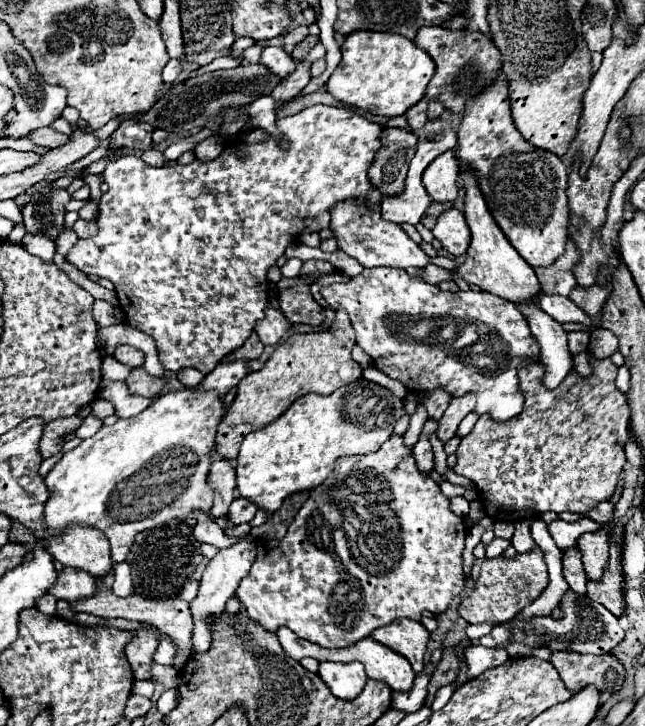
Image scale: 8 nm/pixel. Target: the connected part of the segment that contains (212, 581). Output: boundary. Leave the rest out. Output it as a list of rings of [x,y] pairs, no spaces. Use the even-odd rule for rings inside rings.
[[[247,535],[241,538],[237,543],[219,551],[207,565],[207,569],[203,571],[201,577],[201,585],[199,585],[199,593],[197,597],[191,601],[191,611],[193,611],[193,621],[195,621],[195,629],[193,629],[193,653],[195,651],[207,651],[211,645],[211,627],[207,623],[209,617],[213,615],[221,615],[225,611],[225,603],[231,595],[235,595],[237,591],[237,583],[249,573],[251,565],[257,556],[257,538]]]

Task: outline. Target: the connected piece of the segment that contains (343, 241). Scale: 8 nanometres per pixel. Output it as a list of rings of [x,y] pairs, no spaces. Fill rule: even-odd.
[[[337,203],[337,207],[333,207],[333,219],[329,229],[337,239],[337,247],[349,257],[357,259],[365,269],[373,267],[407,269],[407,267],[425,267],[429,263],[429,255],[415,241],[411,241],[399,225],[381,221],[379,207],[377,211],[365,211],[365,215],[361,215],[361,211],[353,207],[353,203]]]

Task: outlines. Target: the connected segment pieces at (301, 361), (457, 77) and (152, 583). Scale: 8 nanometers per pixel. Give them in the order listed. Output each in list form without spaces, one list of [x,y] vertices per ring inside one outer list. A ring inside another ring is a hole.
[[[337,311],[335,321],[329,329],[319,333],[293,333],[287,337],[285,345],[279,345],[269,361],[259,371],[247,373],[239,385],[233,405],[227,409],[223,421],[217,429],[217,451],[225,459],[237,457],[241,441],[247,433],[257,431],[271,423],[277,415],[285,411],[293,399],[305,393],[329,395],[337,387],[351,383],[361,377],[363,369],[351,359],[351,347],[355,345],[355,331],[349,323],[345,311]]]
[[[439,25],[421,27],[415,37],[415,45],[427,51],[437,67],[433,79],[427,85],[425,95],[429,99],[437,99],[453,113],[463,113],[465,103],[483,93],[489,85],[493,85],[501,71],[501,61],[503,61],[501,51],[481,31],[465,31],[465,29],[453,31]]]
[[[175,521],[175,525],[163,525],[137,535],[125,561],[131,565],[131,575],[135,579],[135,595],[151,599],[171,599],[177,597],[189,573],[203,561],[199,551],[201,543],[193,537],[193,529],[185,521]]]

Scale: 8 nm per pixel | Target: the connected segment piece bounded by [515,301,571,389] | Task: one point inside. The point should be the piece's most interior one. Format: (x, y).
(555, 354)

